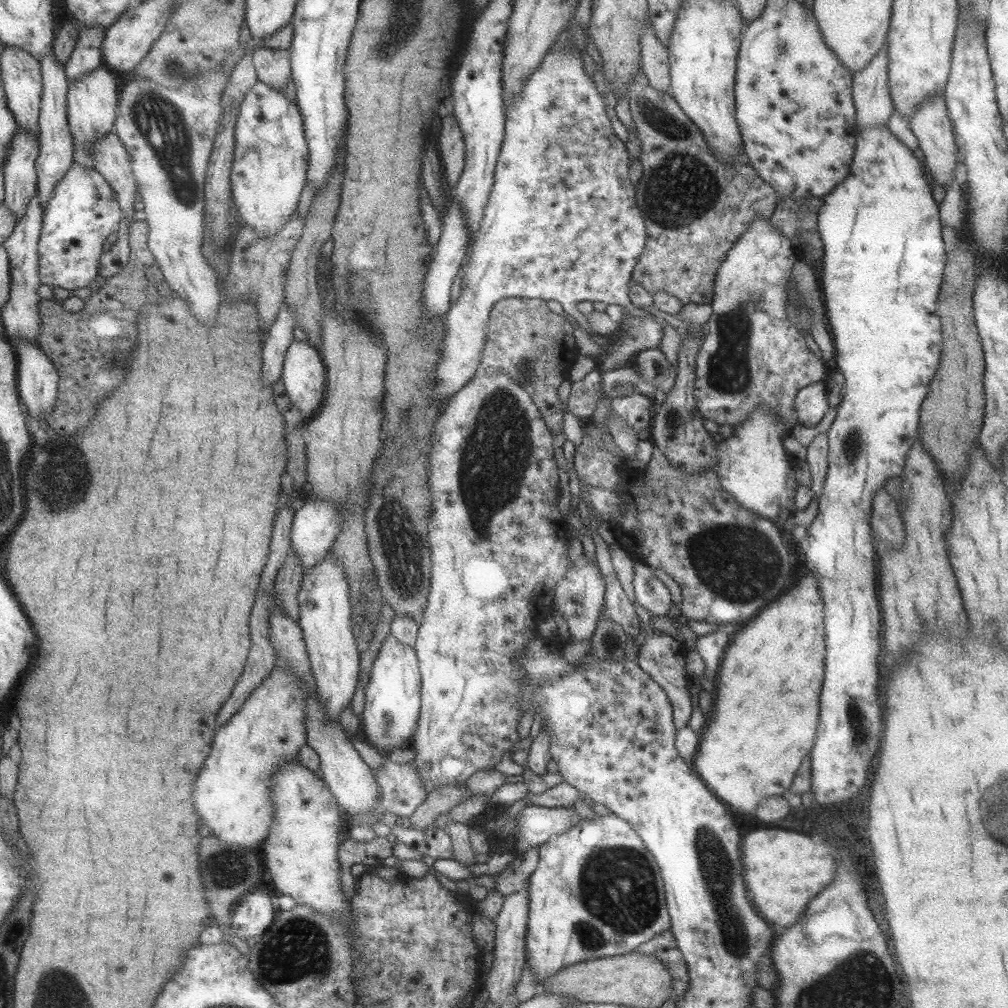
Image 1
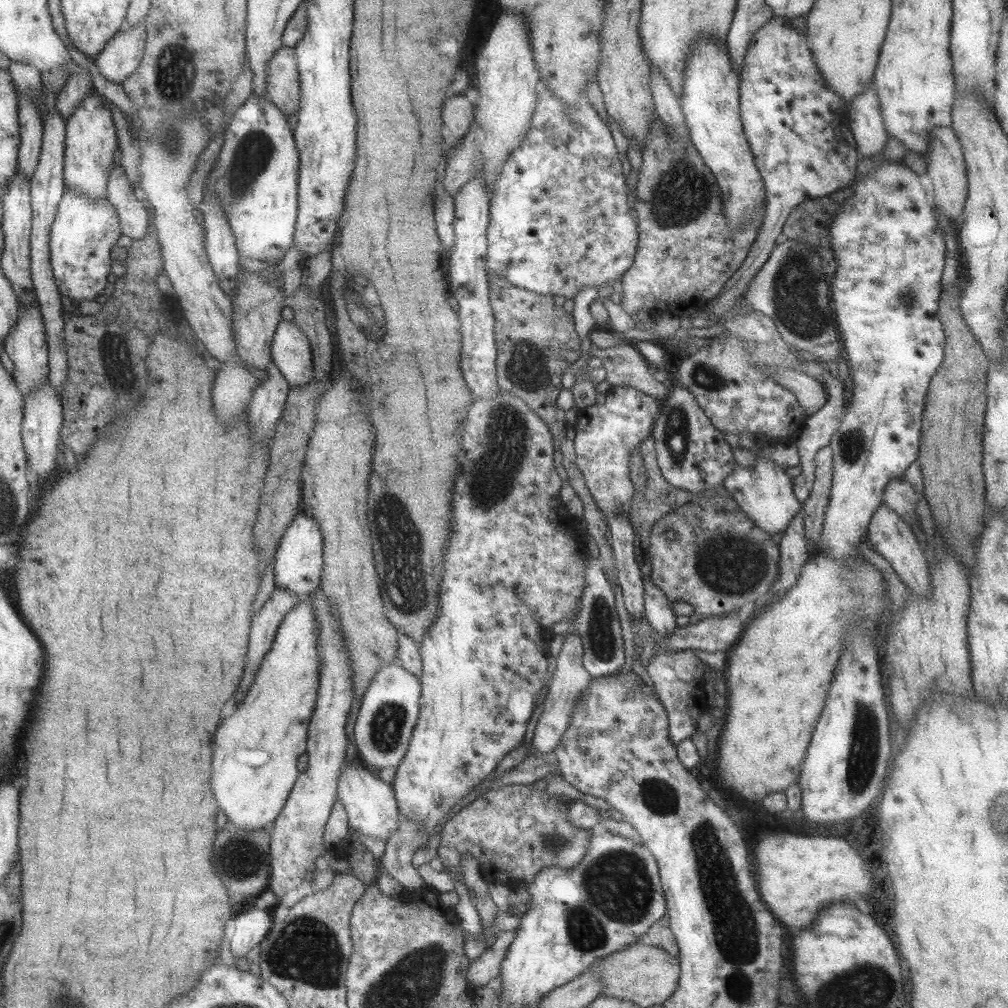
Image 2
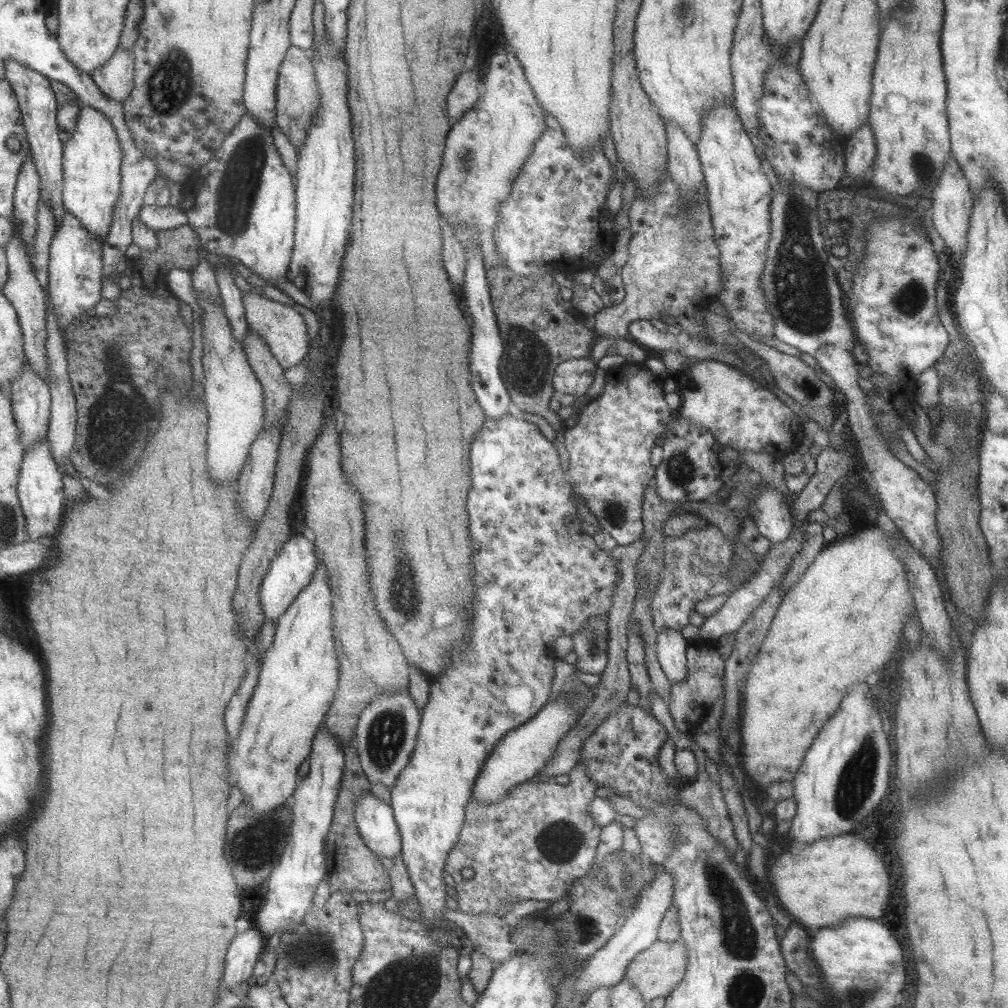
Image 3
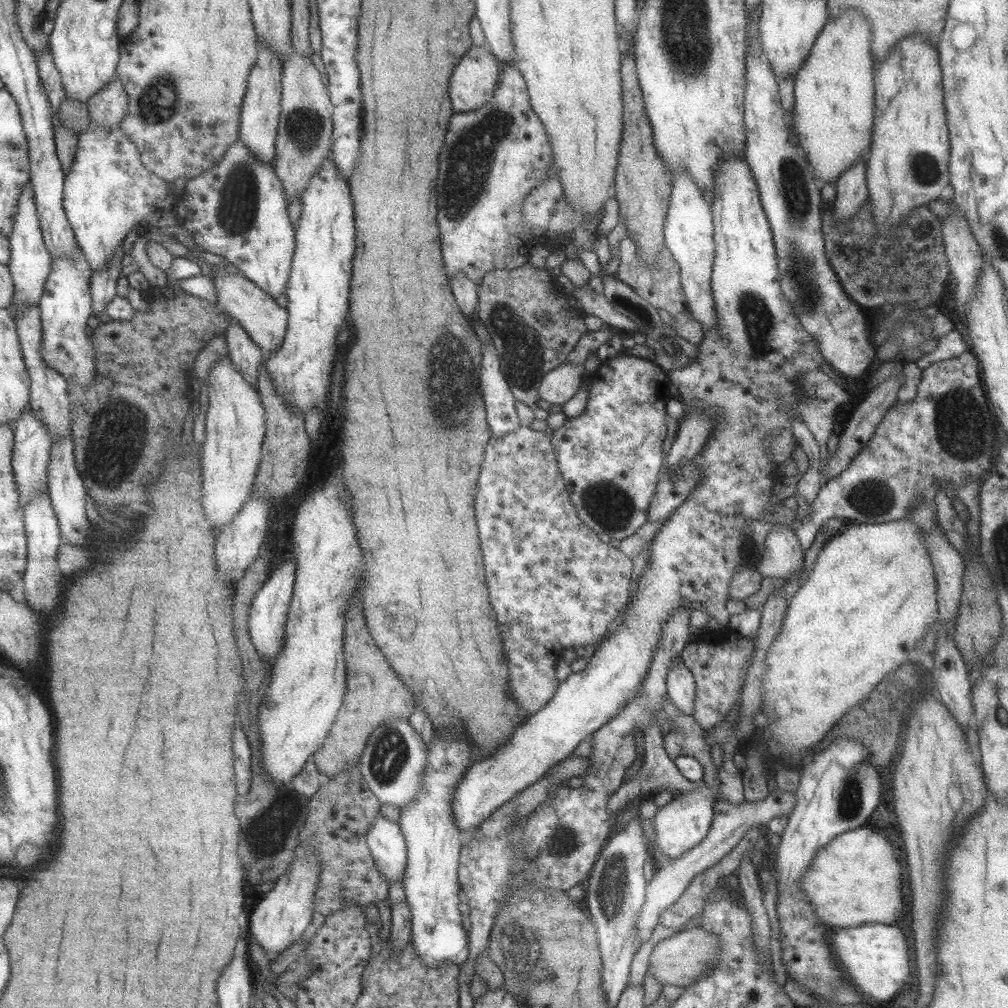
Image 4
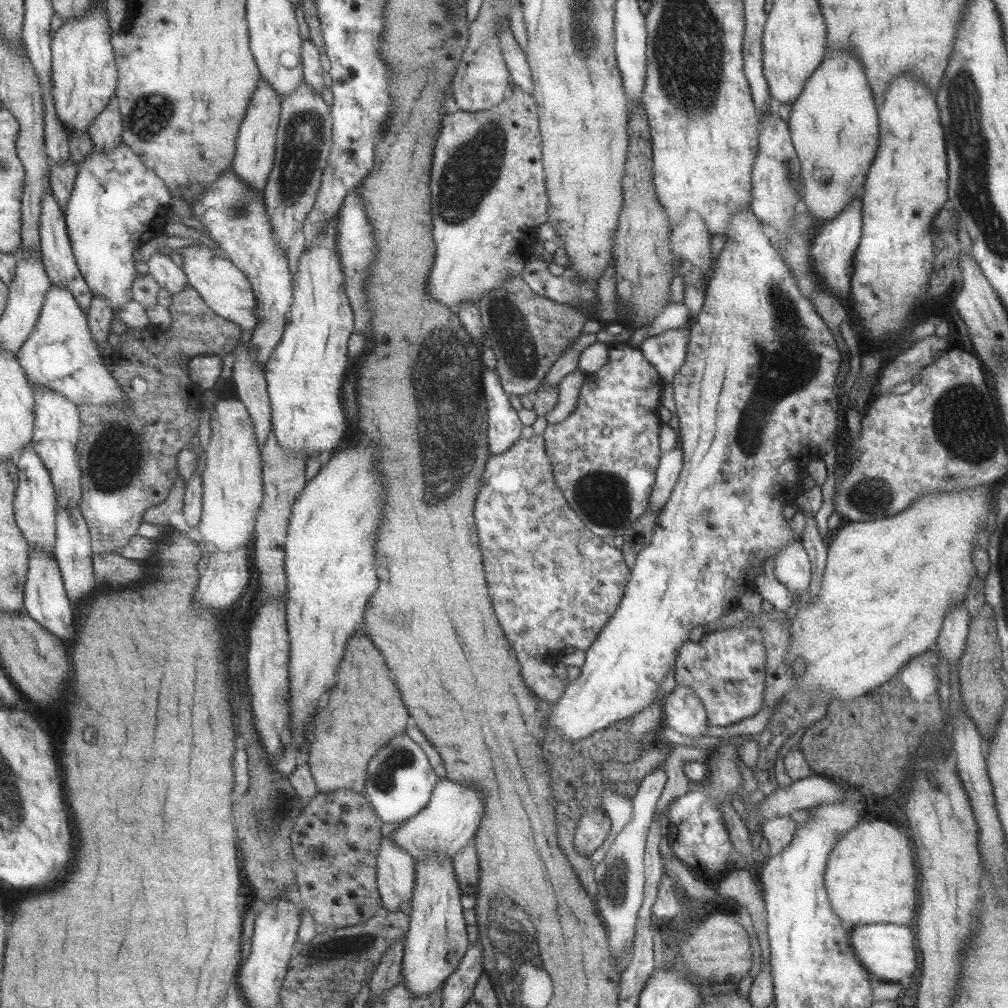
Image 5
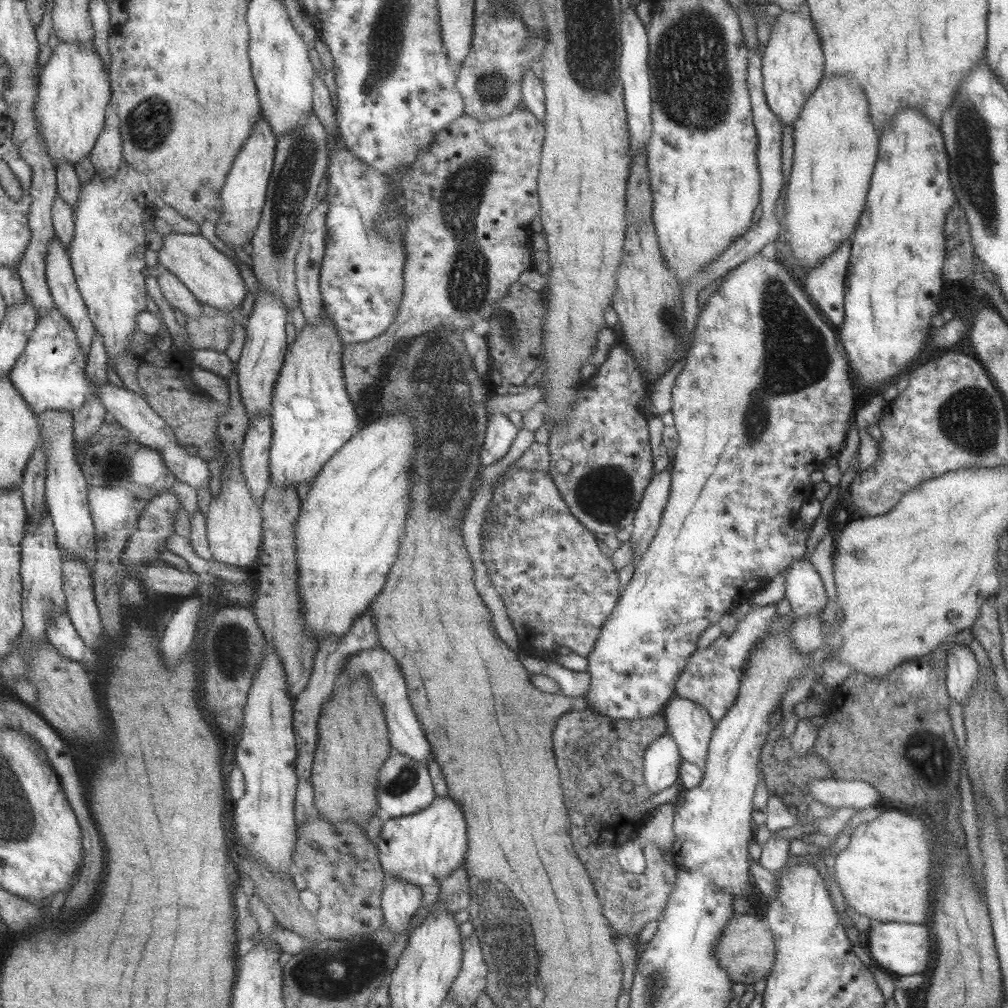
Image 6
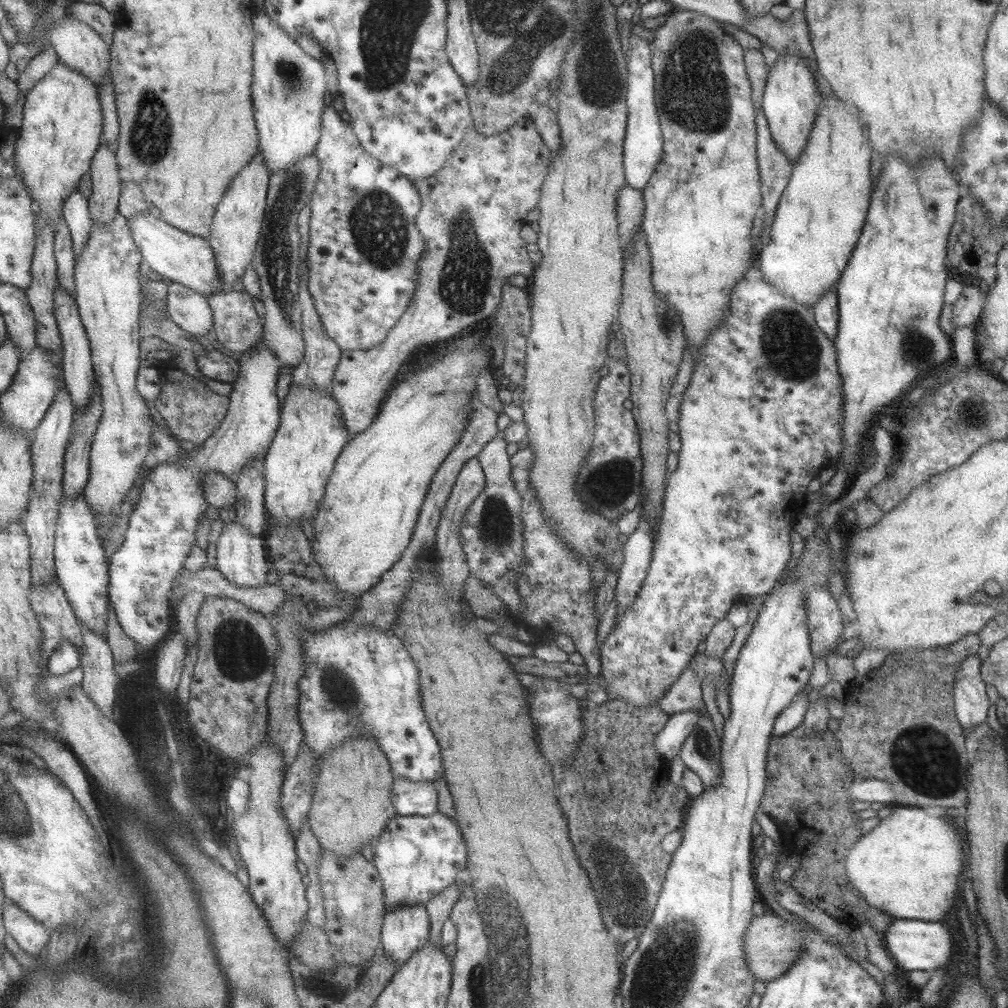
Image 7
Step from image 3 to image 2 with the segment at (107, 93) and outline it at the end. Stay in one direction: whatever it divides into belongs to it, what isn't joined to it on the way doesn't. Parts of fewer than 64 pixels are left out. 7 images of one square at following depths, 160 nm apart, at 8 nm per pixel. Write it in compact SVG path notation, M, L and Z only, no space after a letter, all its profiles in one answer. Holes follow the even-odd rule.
M136 24L129 30L119 30L110 38L97 57L93 58L99 74L107 82L122 82L137 68L145 48L146 30Z

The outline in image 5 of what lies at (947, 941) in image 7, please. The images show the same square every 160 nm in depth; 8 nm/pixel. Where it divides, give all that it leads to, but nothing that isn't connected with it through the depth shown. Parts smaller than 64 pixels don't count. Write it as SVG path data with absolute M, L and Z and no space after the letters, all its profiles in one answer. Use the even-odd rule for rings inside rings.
M871 923L847 928L849 946L853 949L862 967L870 974L872 981L897 983L905 976L911 977L915 966L917 966L913 925Z

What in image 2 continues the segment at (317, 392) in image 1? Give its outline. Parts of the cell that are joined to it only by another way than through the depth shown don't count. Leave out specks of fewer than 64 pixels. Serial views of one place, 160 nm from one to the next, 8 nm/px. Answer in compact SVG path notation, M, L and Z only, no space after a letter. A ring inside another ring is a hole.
M280 320L277 323L270 359L290 388L300 387L312 379L310 344L293 320Z

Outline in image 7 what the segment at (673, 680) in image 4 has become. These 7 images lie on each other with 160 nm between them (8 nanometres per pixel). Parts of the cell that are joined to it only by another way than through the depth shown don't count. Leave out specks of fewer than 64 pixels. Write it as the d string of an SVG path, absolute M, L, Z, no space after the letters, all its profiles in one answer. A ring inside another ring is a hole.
M707 714L702 715L687 735L678 755L684 766L701 779L704 789L718 785L721 780L720 740Z

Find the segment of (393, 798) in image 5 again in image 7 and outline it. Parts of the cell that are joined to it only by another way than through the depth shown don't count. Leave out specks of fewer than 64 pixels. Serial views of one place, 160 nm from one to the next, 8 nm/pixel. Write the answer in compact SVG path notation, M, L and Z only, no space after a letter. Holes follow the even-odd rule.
M394 776L392 801L394 811L401 816L429 816L438 811L437 782L411 782L402 776Z

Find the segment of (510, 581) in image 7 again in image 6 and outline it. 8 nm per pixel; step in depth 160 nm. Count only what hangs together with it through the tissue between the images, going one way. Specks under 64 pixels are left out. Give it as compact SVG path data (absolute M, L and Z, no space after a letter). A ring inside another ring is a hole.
M493 411L491 416L488 416L486 434L479 452L481 468L501 460L507 453L517 432L517 428L511 424L507 415Z

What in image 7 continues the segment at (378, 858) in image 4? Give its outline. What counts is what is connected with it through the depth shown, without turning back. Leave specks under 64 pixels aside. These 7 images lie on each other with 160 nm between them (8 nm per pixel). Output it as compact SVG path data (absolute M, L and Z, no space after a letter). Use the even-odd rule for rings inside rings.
M417 903L401 905L385 911L378 949L401 966L417 949L423 949L430 931L425 906Z

